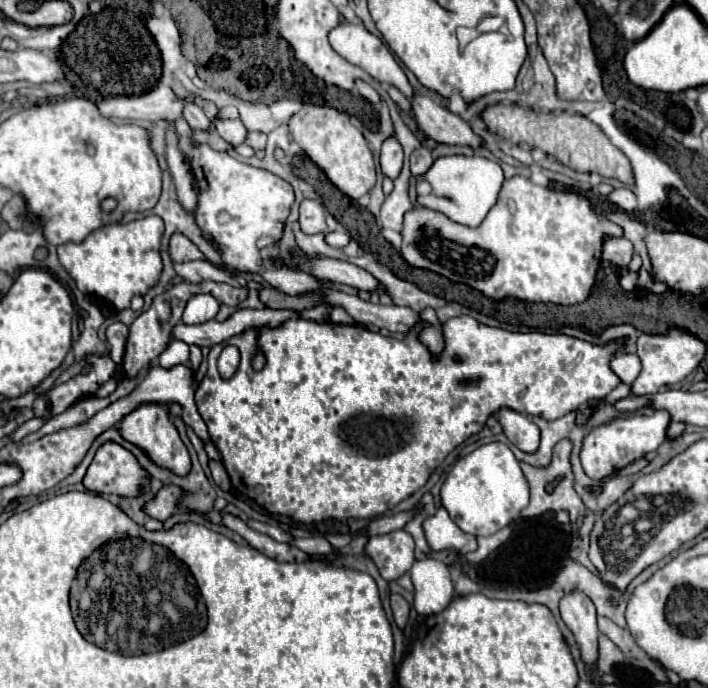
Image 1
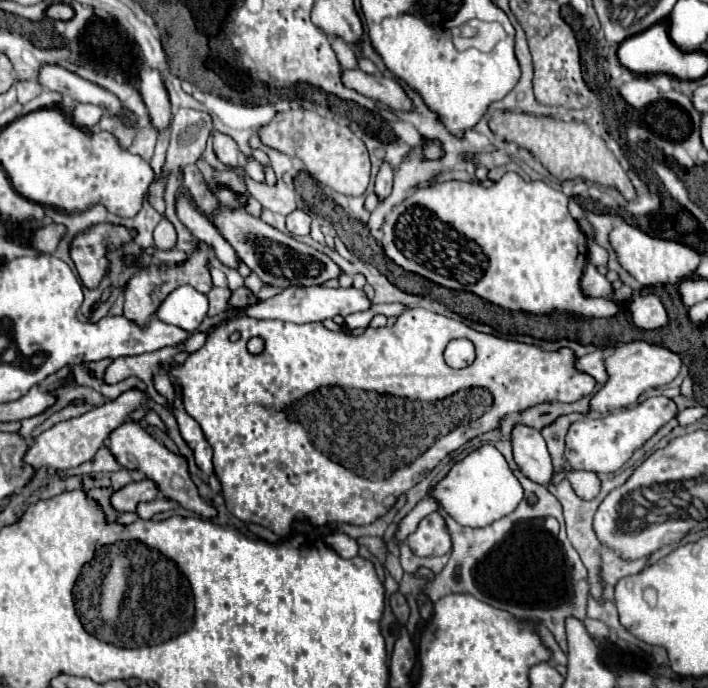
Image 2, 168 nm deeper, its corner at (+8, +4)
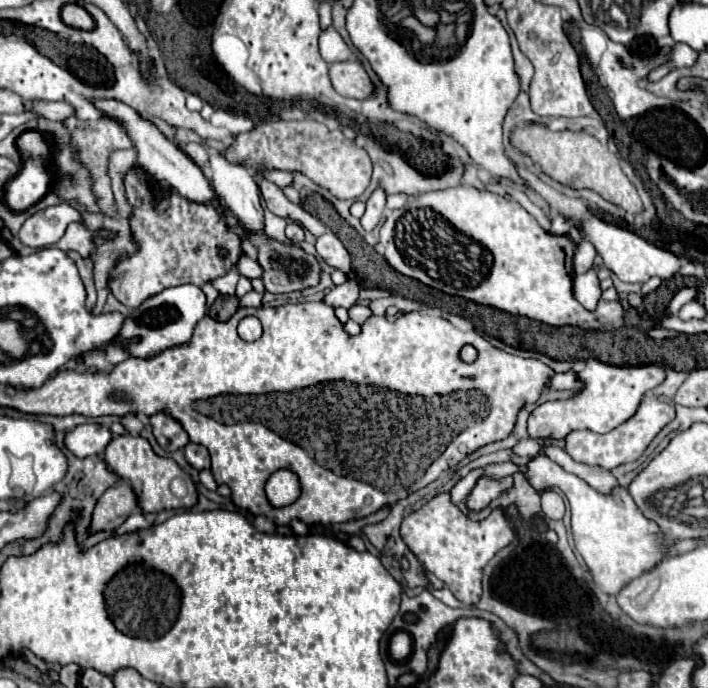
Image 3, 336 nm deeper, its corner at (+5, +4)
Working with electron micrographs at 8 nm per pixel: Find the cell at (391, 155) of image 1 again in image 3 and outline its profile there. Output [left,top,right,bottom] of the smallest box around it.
[361,188,385,232]

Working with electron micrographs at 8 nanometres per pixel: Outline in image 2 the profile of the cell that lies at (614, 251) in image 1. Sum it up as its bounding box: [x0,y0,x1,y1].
[588,242,608,266]

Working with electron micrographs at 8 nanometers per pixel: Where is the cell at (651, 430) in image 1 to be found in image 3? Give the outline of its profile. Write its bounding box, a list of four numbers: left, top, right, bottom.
[565,396,675,470]

